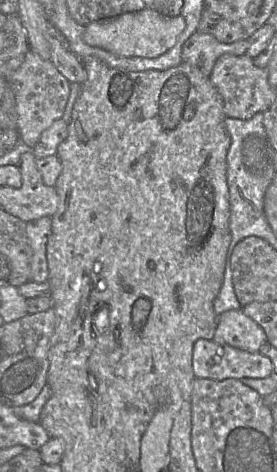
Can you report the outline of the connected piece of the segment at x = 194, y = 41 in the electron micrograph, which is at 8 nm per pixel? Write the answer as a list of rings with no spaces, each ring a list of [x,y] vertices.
[[[195,31],[182,46],[182,62],[198,68],[204,75],[212,73],[217,59],[224,54],[240,56],[250,47],[249,39],[222,43],[214,36]]]

